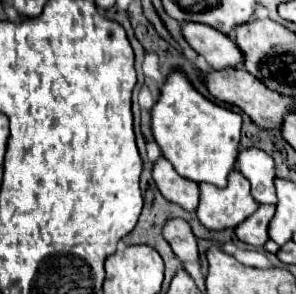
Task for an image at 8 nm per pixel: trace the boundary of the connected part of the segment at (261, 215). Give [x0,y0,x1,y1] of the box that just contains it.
[235,205,275,247]

